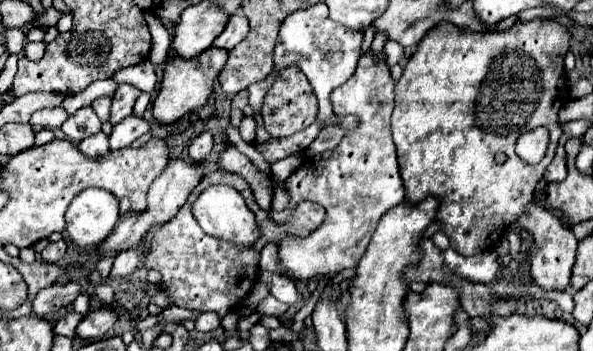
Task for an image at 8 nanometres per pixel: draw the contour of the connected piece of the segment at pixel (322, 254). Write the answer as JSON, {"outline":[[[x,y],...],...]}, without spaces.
{"outline":[[[372,53],[362,55],[360,61],[358,61],[358,67],[356,67],[356,73],[354,73],[342,87],[338,87],[338,89],[332,91],[332,109],[334,109],[334,113],[336,113],[336,115],[354,115],[354,117],[358,119],[358,127],[352,129],[352,131],[348,131],[348,133],[342,137],[340,145],[332,151],[330,157],[324,157],[324,159],[318,159],[318,161],[314,161],[314,159],[312,159],[312,161],[306,161],[302,167],[298,167],[298,169],[290,175],[290,179],[286,179],[286,187],[288,187],[288,191],[290,191],[289,206],[283,211],[271,210],[271,219],[279,224],[285,223],[288,217],[293,214],[300,201],[314,201],[314,203],[318,203],[318,205],[322,205],[322,207],[326,209],[324,223],[322,223],[316,231],[312,231],[308,237],[286,237],[286,239],[280,243],[280,247],[278,247],[278,261],[280,261],[280,267],[286,271],[286,277],[290,277],[292,281],[308,281],[308,279],[312,279],[314,275],[336,275],[336,273],[340,273],[340,271],[344,271],[344,269],[354,269],[354,267],[360,263],[360,257],[364,255],[364,249],[368,247],[368,241],[370,241],[370,237],[372,237],[372,233],[374,233],[374,229],[376,229],[380,217],[384,215],[384,211],[388,211],[388,209],[394,207],[394,205],[400,205],[400,203],[404,201],[404,185],[402,185],[402,179],[400,179],[400,173],[398,173],[396,147],[394,147],[392,135],[390,135],[390,115],[392,115],[392,109],[394,109],[394,91],[392,91],[392,89],[394,89],[394,81],[392,81],[392,77],[390,77],[390,69],[388,69],[388,65],[384,63],[384,59],[380,57],[380,61],[376,63],[376,59],[372,57]]]}

